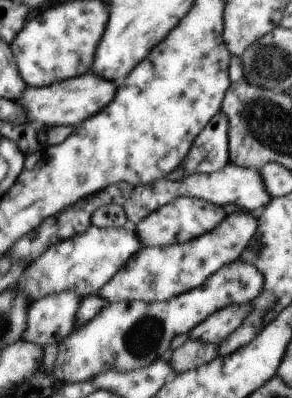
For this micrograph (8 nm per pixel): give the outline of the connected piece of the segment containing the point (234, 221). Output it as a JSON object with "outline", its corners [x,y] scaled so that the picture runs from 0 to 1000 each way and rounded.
{"outline":[[[829,528],[774,540],[747,568],[644,608],[551,621],[479,621],[397,681],[397,688],[353,714],[349,729],[329,741],[363,761],[411,756],[531,761],[654,731],[664,721],[682,721],[705,709],[753,671],[815,651],[846,613],[870,598],[880,578],[880,540]]]}

